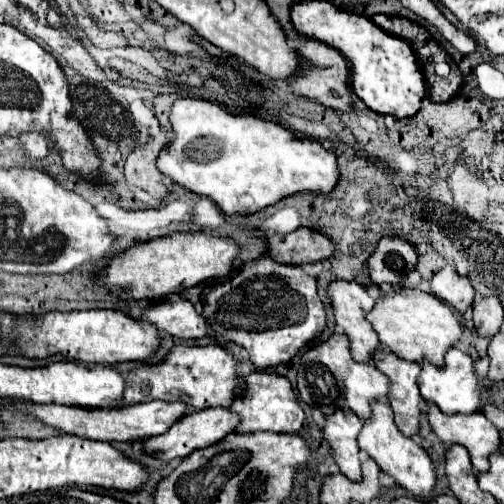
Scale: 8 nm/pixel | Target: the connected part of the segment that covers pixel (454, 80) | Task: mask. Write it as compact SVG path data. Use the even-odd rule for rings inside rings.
M433 62L431 66L423 66L423 70L431 102L447 102L447 98L453 98L459 92L461 74L455 68L451 68L449 76L437 76L433 70Z

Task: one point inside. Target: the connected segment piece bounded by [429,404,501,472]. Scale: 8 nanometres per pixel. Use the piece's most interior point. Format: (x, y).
(474, 431)

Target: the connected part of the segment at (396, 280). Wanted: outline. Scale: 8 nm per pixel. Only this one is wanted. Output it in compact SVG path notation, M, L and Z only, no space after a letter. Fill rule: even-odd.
M381 238L375 252L369 258L369 274L373 284L389 282L393 286L401 284L403 276L415 270L417 252L403 238Z

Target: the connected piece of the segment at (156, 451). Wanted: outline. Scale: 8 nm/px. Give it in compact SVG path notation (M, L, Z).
M205 408L205 410L197 410L197 412L191 412L191 414L183 416L181 422L175 422L175 426L171 426L171 430L167 430L165 434L143 440L143 446L149 454L157 456L159 460L169 462L177 456L185 458L193 450L207 448L207 446L213 446L213 444L221 442L227 434L237 430L235 426L239 426L239 416L235 412L231 412L229 408Z

